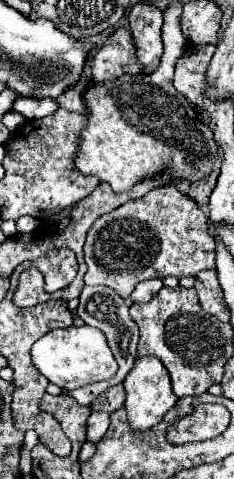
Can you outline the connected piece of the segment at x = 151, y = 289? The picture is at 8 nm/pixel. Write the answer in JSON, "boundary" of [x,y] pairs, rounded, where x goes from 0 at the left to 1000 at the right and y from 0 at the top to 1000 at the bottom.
{"boundary":[[[632,582],[632,587],[607,587],[581,595],[581,608],[556,616],[556,628],[564,633],[632,633],[692,599],[692,587],[684,582]]]}

